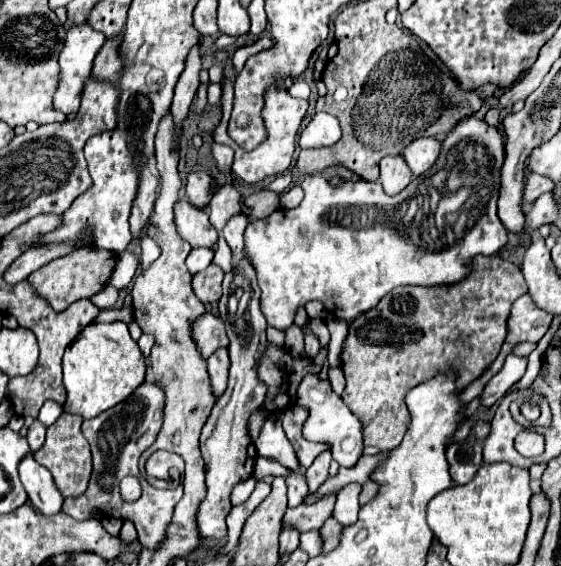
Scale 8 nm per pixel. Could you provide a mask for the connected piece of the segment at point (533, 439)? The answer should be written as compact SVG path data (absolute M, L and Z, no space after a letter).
M522 430L516 436L514 446L522 456L540 456L544 452L544 436L530 430Z

